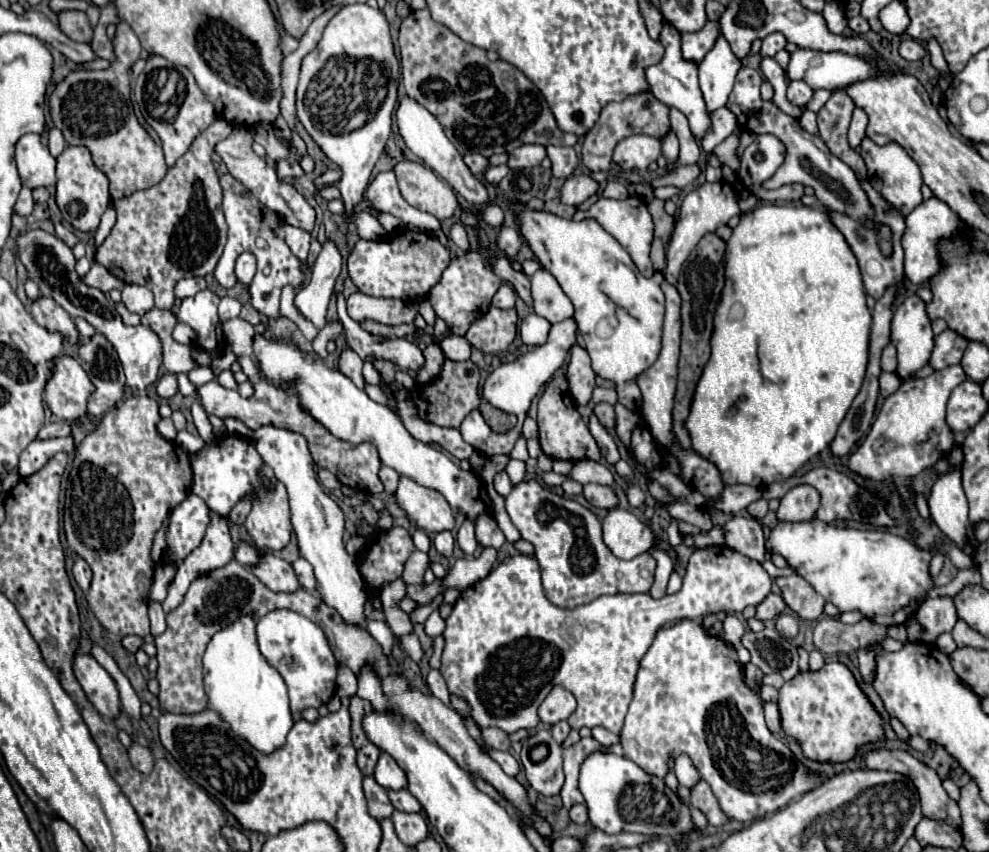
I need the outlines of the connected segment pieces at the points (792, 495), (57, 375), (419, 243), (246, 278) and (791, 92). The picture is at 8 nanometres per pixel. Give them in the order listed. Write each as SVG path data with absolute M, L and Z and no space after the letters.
M796 485L782 499L776 511L780 521L812 521L820 507L820 493L812 485Z
M66 355L56 361L54 373L46 383L44 401L50 411L64 421L76 421L86 415L86 403L92 395L92 381L84 373L82 365Z
M402 229L390 235L390 239L360 239L348 255L348 273L356 287L370 297L416 301L418 297L426 297L428 289L440 281L440 273L444 273L450 259L450 251L436 237Z
M244 251L238 259L236 259L236 277L238 281L242 281L244 285L250 285L252 277L256 275L256 257L248 251Z
M790 81L788 83L788 101L792 105L804 107L812 99L812 95L814 95L814 91L804 81Z

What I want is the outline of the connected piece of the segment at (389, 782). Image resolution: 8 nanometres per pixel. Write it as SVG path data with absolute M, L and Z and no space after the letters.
M380 753L380 759L376 763L376 773L374 779L384 787L384 789L404 789L408 785L406 773L400 769L400 765L394 761L392 755Z

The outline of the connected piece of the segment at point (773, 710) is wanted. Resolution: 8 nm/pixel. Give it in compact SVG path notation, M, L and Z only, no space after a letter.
M762 703L762 709L764 709L764 717L766 717L768 729L774 735L780 733L780 713L778 713L778 705L776 703Z

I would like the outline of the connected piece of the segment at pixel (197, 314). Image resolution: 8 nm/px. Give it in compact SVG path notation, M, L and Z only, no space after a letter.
M200 291L192 297L182 299L176 309L176 319L186 323L196 333L196 347L206 351L210 359L216 359L224 351L224 333L218 319L220 297L212 291Z

